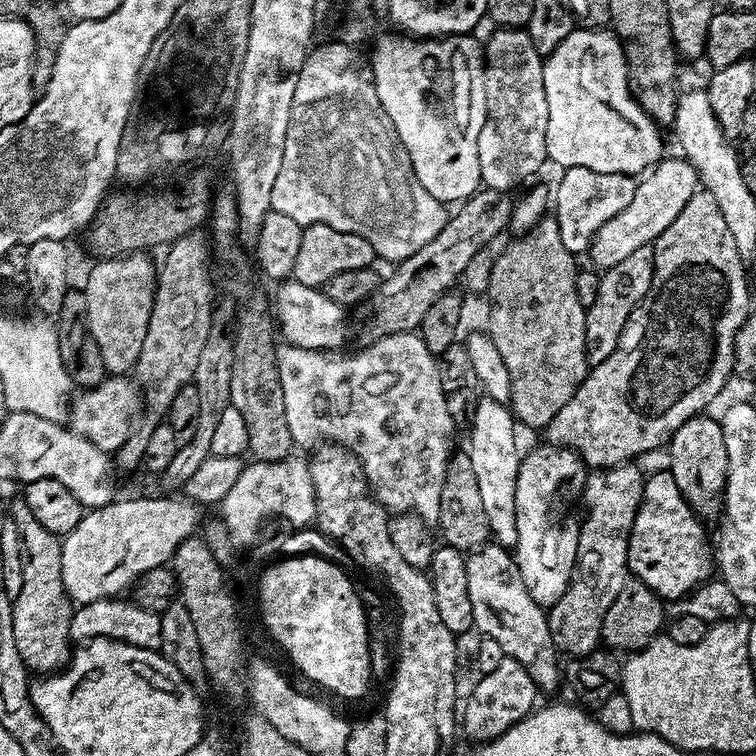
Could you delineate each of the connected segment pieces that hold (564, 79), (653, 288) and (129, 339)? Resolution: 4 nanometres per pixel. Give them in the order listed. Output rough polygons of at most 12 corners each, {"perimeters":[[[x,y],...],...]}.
{"perimeters":[[[611,24],[543,61],[544,155],[631,182],[668,156]],[[699,192],[614,346],[535,425],[596,478],[727,386],[750,276]],[[144,250],[89,267],[82,310],[101,367],[141,347],[158,270]]]}

